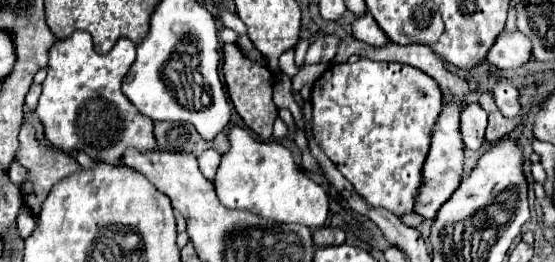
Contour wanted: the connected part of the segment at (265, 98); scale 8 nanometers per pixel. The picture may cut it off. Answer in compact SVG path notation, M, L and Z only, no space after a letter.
M224 44L224 78L226 78L226 88L230 94L230 100L234 102L236 112L244 120L244 124L254 130L260 138L268 140L272 136L272 124L274 124L274 138L284 138L288 134L288 126L282 122L282 118L276 120L278 108L272 102L272 72L252 60L248 60L238 44Z

